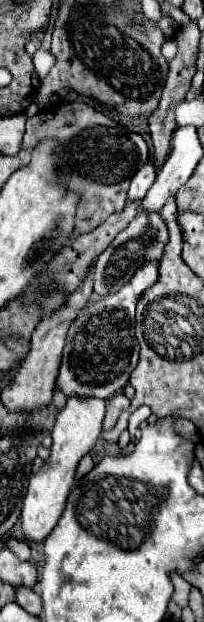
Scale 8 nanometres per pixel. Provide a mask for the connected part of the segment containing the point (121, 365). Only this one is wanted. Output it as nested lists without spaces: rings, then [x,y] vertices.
[[[145,263],[121,291],[91,301],[79,313],[79,317],[69,327],[63,361],[55,383],[55,387],[65,397],[77,395],[107,399],[127,385],[131,371],[139,361],[139,343],[135,337],[135,307],[141,293],[157,283],[157,277],[157,263]]]

